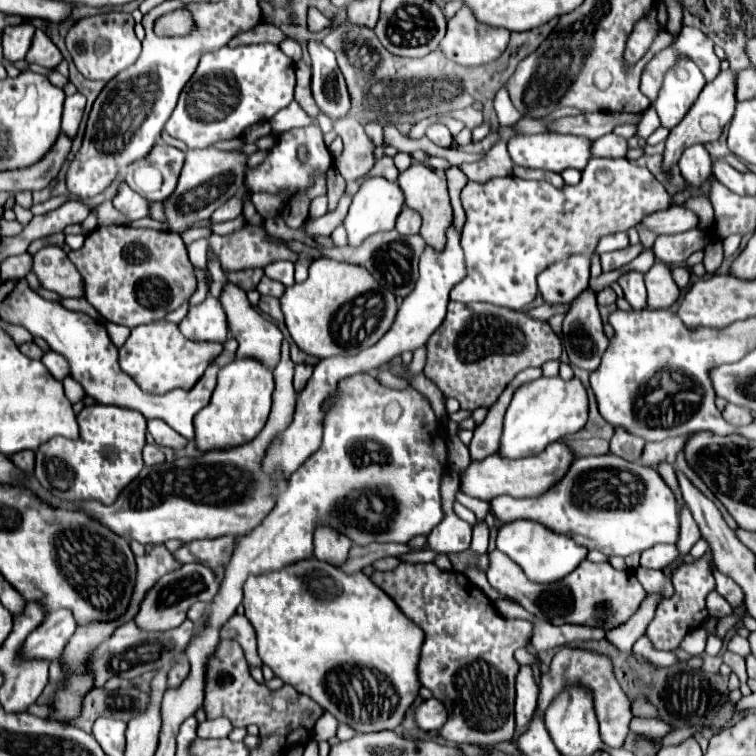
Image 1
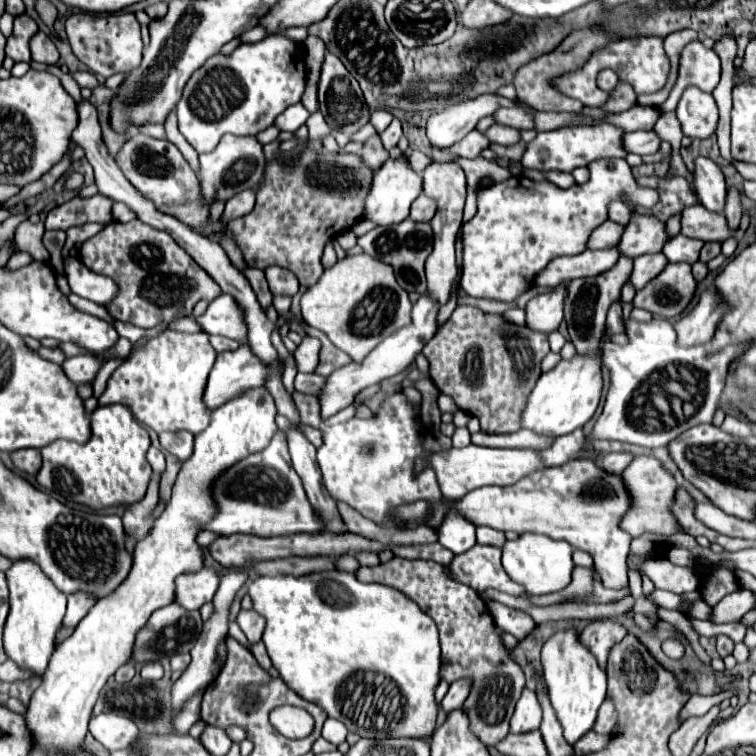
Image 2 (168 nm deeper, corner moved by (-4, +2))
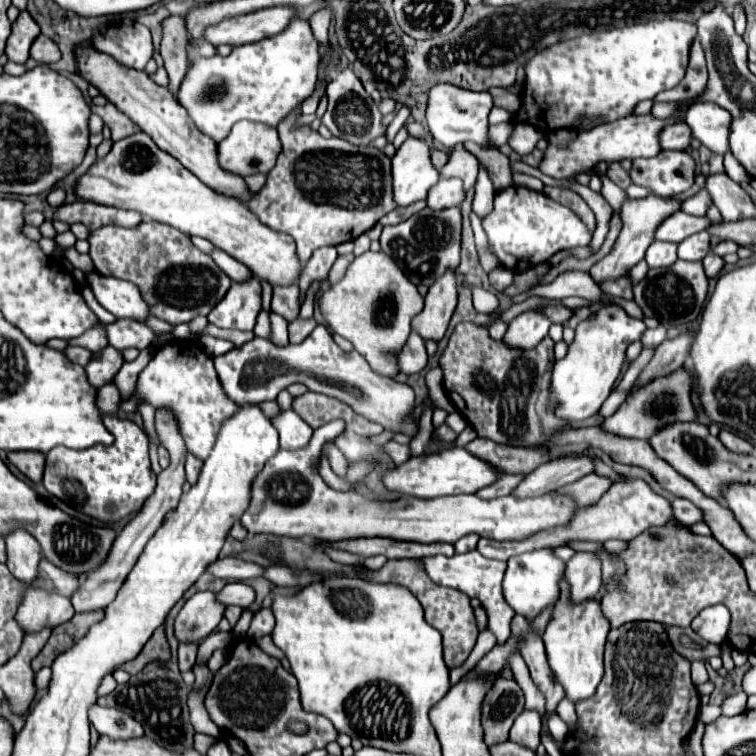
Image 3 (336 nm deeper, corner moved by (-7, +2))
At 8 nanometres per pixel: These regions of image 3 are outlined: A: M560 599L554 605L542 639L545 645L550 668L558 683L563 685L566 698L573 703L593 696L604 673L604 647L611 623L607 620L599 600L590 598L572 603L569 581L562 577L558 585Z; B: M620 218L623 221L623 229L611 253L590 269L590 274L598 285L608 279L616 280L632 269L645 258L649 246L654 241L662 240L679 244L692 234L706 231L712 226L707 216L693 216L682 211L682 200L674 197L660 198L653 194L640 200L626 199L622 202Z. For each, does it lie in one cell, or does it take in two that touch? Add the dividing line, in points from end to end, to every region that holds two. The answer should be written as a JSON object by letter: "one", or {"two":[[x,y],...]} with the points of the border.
{"A":"one","B":{"two":[[681,211],[678,210],[669,215],[656,228],[654,231],[655,240]]}}

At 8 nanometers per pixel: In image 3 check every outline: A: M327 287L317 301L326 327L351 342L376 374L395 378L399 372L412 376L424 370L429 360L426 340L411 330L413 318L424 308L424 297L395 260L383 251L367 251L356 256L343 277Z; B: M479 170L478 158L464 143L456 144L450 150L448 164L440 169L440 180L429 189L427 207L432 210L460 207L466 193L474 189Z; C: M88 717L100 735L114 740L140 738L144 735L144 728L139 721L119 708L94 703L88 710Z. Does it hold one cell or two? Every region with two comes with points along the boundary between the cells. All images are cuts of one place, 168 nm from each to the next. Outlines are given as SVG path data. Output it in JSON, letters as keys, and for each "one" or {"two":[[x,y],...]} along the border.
{"A":{"two":[[411,330],[404,346],[395,357],[400,371]]},"B":{"two":[[441,177],[458,177],[462,181],[463,189],[466,192]]},"C":"one"}

